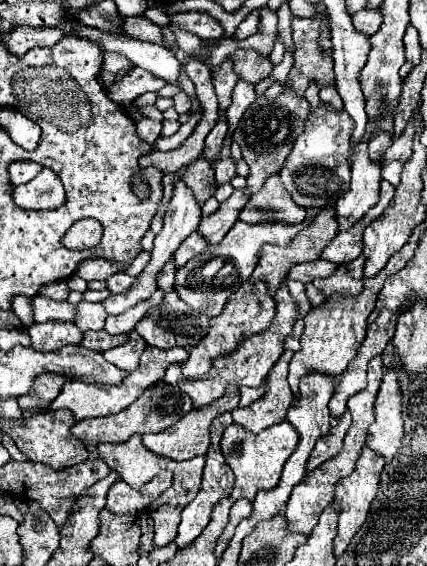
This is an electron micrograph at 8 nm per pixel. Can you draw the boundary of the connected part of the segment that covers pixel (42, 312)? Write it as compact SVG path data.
M42 295L32 297L32 315L34 323L46 323L46 321L72 321L74 319L74 305L68 301L60 303Z

